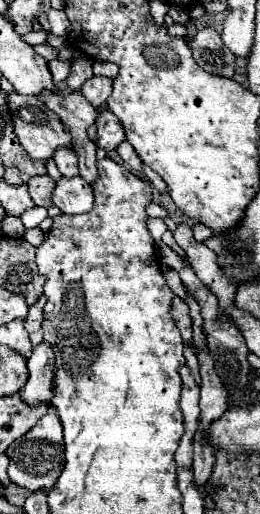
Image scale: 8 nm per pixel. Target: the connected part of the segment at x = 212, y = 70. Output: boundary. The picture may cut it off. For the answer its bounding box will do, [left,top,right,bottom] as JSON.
[190,27,236,77]

